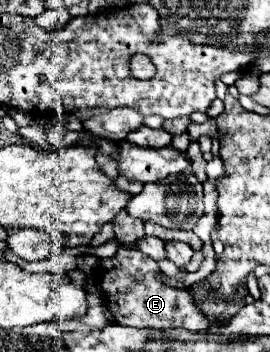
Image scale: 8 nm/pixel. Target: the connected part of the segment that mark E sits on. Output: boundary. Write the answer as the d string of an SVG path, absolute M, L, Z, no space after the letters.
M122 212L120 222L114 224L118 252L112 258L100 260L100 276L106 272L116 272L116 300L108 302L108 308L112 312L114 322L136 326L136 328L186 328L186 330L208 330L210 322L208 318L196 310L194 300L190 298L188 290L174 288L164 282L164 276L158 268L158 262L142 254L136 244L144 236L144 222L138 218L132 218L132 230L130 230L130 218L126 212Z

